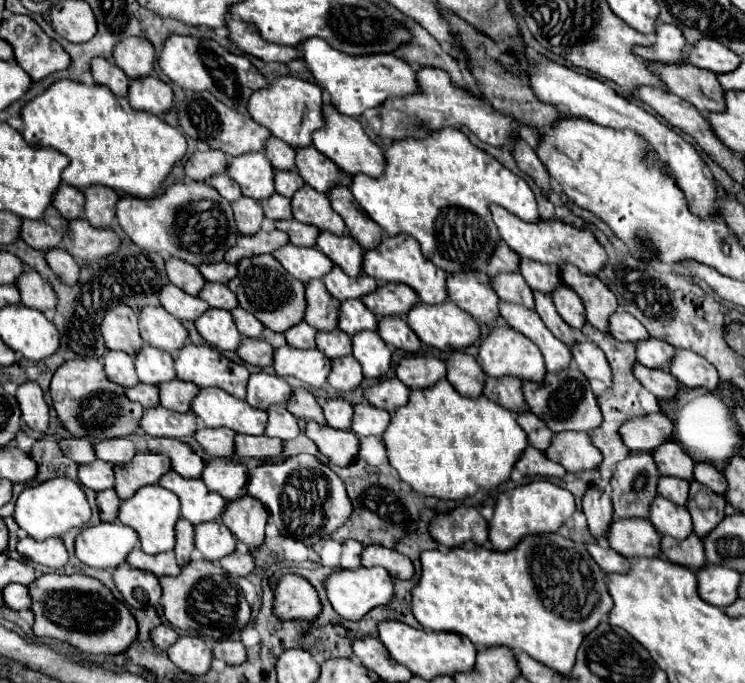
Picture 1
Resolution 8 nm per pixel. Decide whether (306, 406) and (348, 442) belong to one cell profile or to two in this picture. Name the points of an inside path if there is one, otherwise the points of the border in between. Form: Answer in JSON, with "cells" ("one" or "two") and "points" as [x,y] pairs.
{"cells":"two","points":[[304,423],[307,423],[308,421],[313,421],[319,423],[321,426],[327,424]]}

